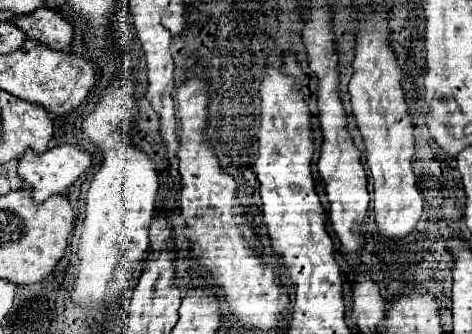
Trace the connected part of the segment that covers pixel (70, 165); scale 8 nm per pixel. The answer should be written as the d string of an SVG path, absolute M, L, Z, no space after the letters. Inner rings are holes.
M57 145L41 155L33 153L31 149L23 153L23 157L19 159L19 165L17 165L17 173L19 177L31 187L31 195L33 195L33 201L35 203L43 203L45 199L49 199L51 195L59 195L63 193L69 185L73 185L79 175L91 165L91 157L85 149L79 149L79 147L73 147L73 145Z

